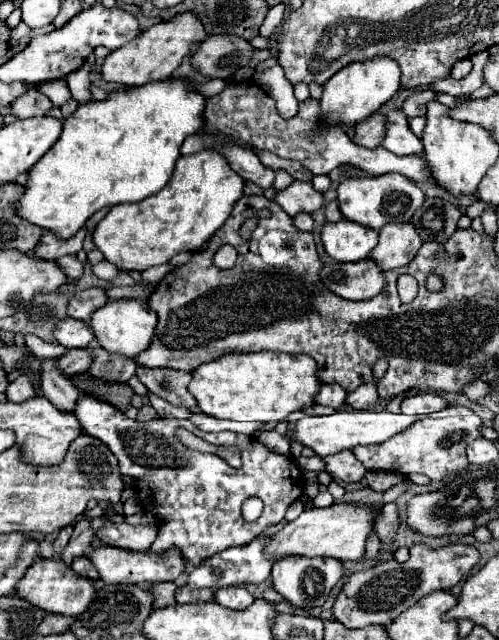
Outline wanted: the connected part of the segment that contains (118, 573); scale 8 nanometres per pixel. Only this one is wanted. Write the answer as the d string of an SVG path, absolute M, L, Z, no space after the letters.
M102 546L98 550L92 550L90 560L100 572L100 580L106 584L154 584L154 582L168 582L176 580L180 574L186 572L186 558L178 548L170 548L166 552L154 554L154 552L132 552L132 550L122 550L116 546Z

